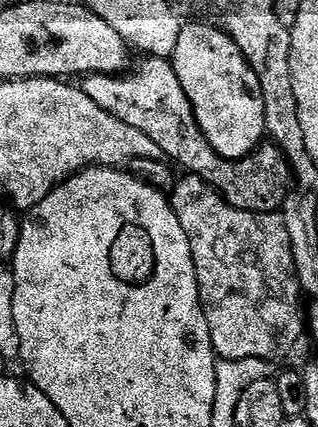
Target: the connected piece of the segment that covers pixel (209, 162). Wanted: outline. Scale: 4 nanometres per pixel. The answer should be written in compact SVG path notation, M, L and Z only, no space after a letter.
M155 56L143 59L141 62L143 64L138 69L135 67L125 74L117 76L94 74L85 77L80 84L82 92L88 94L88 98L92 98L92 102L96 102L96 106L100 106L100 110L108 110L108 114L120 118L120 122L128 122L129 126L139 129L141 133L148 134L152 141L160 146L167 161L175 162L174 160L178 160L177 167L179 169L181 169L180 167L186 168L182 170L191 176L200 177L205 184L210 184L218 192L221 192L222 197L232 206L245 212L279 211L292 191L292 185L290 185L292 165L282 153L282 149L273 142L266 142L258 147L253 154L242 160L226 160L220 154L216 154L216 150L212 150L208 138L204 138L204 134L196 122L194 107L188 102L188 94L184 94L184 86L180 86L180 78L176 78L173 63Z

